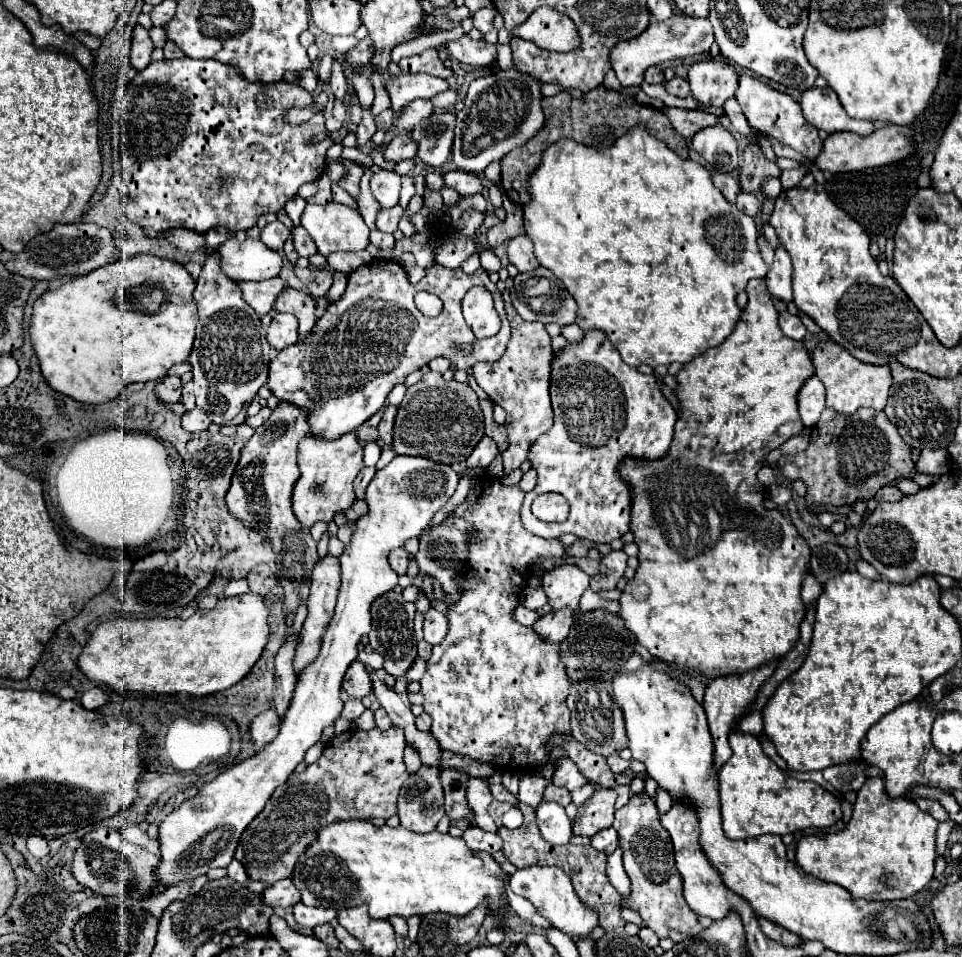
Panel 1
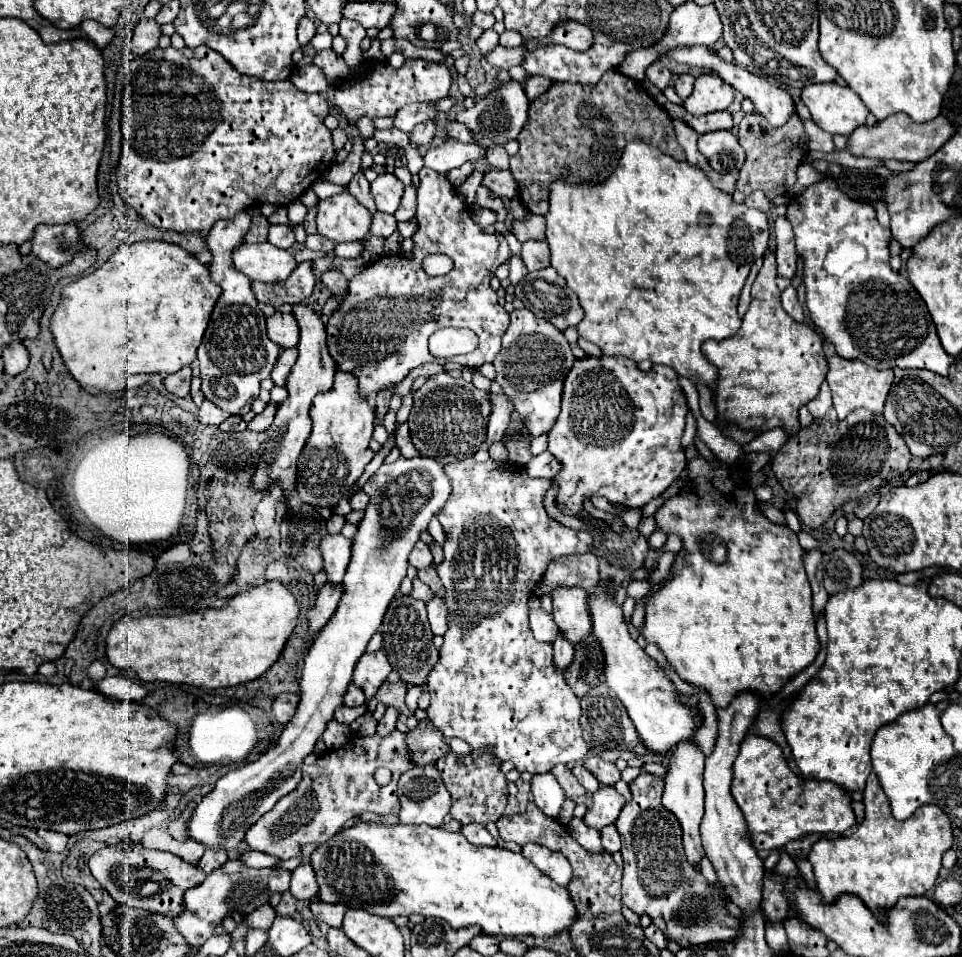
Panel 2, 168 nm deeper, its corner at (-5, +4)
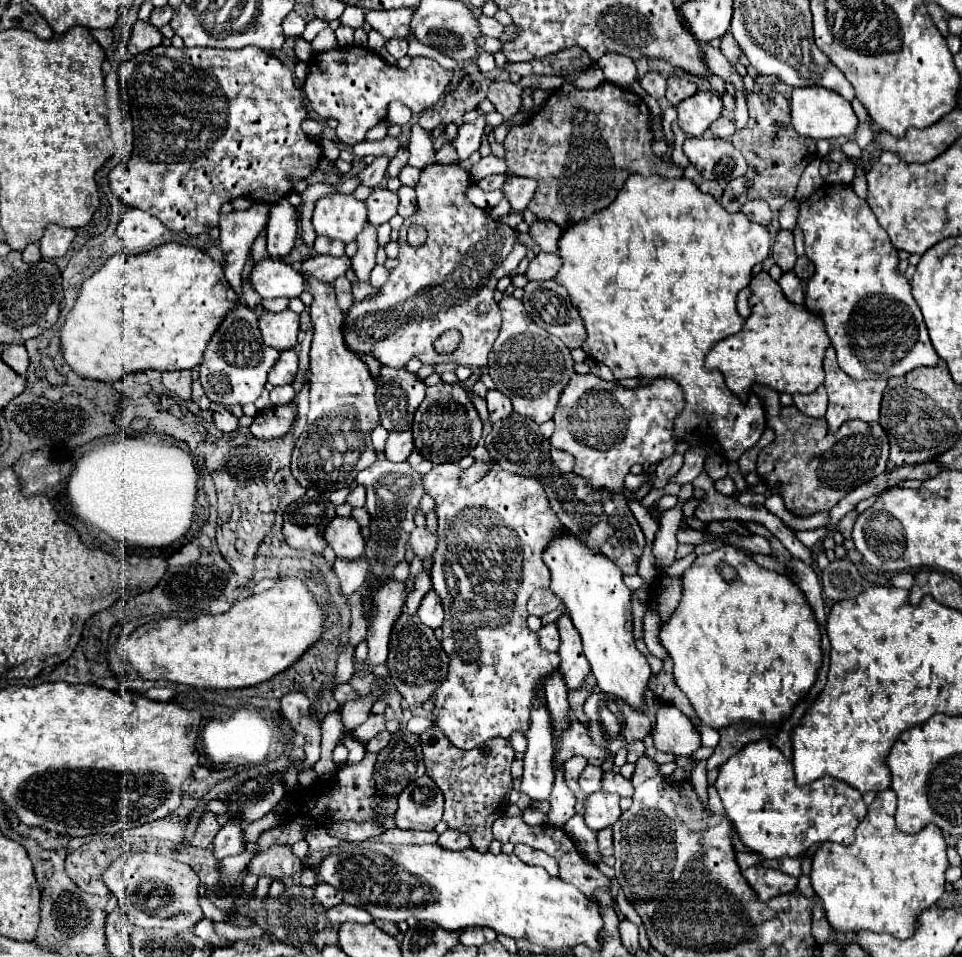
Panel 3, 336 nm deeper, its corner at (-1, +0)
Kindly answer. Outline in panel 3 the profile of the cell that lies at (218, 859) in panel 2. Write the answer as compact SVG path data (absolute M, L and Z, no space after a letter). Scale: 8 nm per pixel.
M233 816L215 836L215 858L223 860L225 856L237 856L243 852L243 828L241 828L243 820Z

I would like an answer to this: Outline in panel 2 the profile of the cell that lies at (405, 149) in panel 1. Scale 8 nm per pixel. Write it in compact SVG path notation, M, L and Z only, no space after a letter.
M425 122L415 126L415 130L411 132L411 144L413 146L429 146L431 140L435 136L435 122Z

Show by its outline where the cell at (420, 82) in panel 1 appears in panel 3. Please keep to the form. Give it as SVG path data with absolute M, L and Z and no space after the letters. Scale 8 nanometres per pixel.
M351 44L313 54L309 60L309 74L303 82L303 92L309 100L309 108L319 118L335 118L339 122L337 138L347 146L355 146L365 138L365 132L371 126L385 120L387 108L393 100L399 100L415 114L435 106L447 92L451 76L453 72L443 70L431 58L415 56L407 68L399 68L387 64L371 48Z

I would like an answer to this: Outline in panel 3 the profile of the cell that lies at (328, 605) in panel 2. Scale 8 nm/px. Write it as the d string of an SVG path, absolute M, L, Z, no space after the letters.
M361 556L359 560L337 558L335 560L335 572L337 572L339 582L341 582L341 592L345 596L351 596L353 592L363 588L365 580L367 580L369 564L365 562L365 556Z

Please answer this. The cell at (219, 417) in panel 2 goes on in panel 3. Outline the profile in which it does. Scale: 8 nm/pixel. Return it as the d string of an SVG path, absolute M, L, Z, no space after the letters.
M219 406L219 410L213 414L213 422L223 432L233 432L239 428L239 418L233 416L225 406Z

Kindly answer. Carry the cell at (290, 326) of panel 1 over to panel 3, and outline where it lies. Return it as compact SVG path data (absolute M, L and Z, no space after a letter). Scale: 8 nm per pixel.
M291 310L283 312L265 312L259 316L259 330L263 336L263 342L279 352L289 350L297 344L299 334L299 314Z

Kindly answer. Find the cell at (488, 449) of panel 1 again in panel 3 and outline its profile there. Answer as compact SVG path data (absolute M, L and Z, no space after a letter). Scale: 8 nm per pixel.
M489 390L489 394L487 394L487 406L489 406L491 422L497 422L497 420L509 416L509 412L513 410L511 408L511 400L503 392L499 392L499 390Z

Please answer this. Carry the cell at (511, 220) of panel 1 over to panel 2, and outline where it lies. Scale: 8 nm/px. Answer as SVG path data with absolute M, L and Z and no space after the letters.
M527 212L523 220L513 220L511 232L519 242L525 240L543 240L545 238L545 218Z

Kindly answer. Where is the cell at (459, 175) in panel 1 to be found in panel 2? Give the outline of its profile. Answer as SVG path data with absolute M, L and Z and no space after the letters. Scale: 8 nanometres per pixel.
M489 170L483 174L481 184L503 200L517 196L517 184L513 182L513 176L509 170Z

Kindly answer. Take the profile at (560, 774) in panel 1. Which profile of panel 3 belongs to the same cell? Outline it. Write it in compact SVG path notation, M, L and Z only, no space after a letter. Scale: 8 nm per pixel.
M587 766L579 776L579 786L589 796L589 794L601 790L601 778L603 778L603 768Z

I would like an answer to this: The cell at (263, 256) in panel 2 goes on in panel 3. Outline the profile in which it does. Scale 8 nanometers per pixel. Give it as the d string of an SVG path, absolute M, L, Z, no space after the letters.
M265 258L251 270L251 284L263 298L299 298L305 290L303 276L289 264Z

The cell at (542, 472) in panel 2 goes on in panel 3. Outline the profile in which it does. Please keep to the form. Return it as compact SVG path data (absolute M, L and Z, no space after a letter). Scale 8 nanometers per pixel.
M553 450L553 462L557 462L559 470L567 470L567 472L571 472L575 466L575 458L563 450Z

